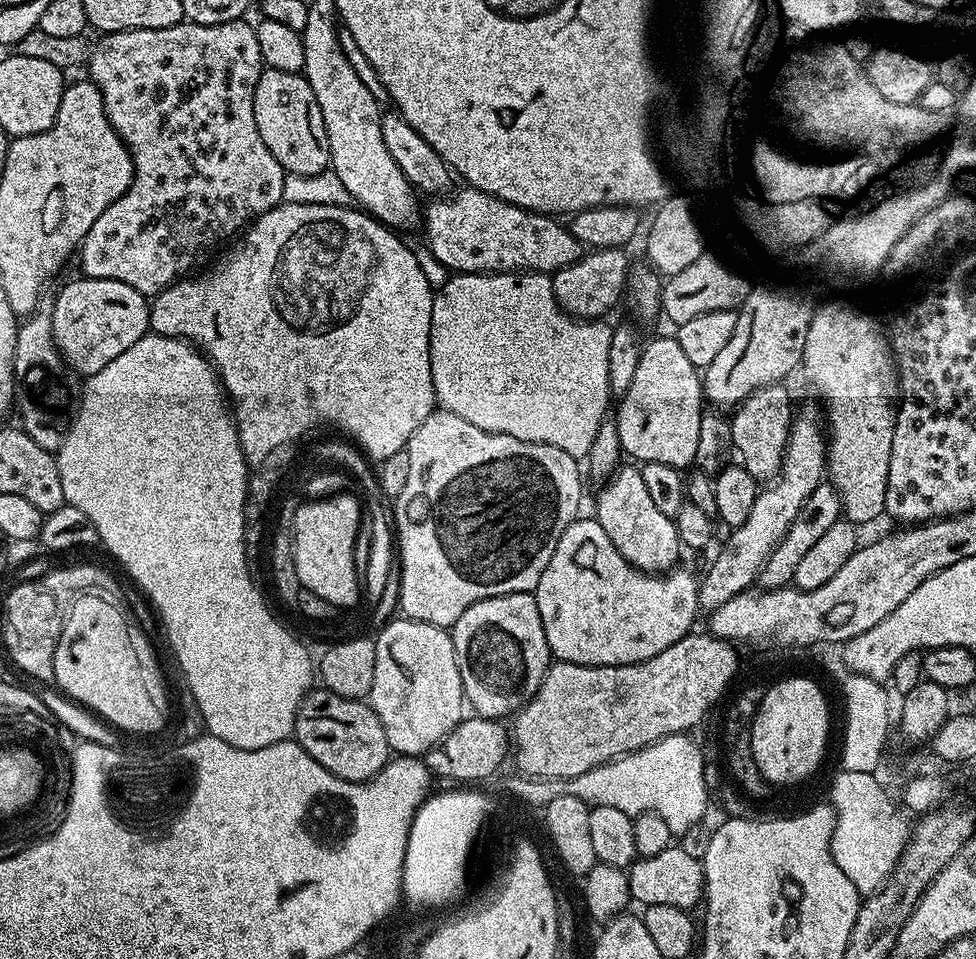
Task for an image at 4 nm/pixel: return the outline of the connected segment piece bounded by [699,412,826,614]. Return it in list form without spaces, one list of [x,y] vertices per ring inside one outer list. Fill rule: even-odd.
[[[804,412],[795,417],[792,428],[788,431],[788,445],[784,451],[784,465],[779,476],[767,485],[765,490],[757,491],[754,507],[746,522],[731,529],[727,534],[728,541],[716,552],[712,565],[705,570],[700,581],[700,606],[705,613],[712,613],[722,606],[722,602],[730,602],[739,592],[749,591],[757,583],[764,564],[770,554],[782,542],[782,538],[790,530],[800,507],[804,505],[818,485],[826,476],[826,434],[822,424],[810,413]]]

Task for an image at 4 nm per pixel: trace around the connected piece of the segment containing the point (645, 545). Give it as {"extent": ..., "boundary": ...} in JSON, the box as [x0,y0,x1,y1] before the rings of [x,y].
{"extent":[594,467,682,574],"boundary":[[[617,467],[601,487],[605,488],[596,496],[594,519],[600,523],[602,530],[606,530],[606,538],[614,542],[618,554],[622,554],[622,558],[639,572],[663,574],[673,571],[678,564],[676,559],[682,553],[676,521],[654,506],[650,494],[646,494],[646,486],[642,486],[640,468],[624,467]]]}

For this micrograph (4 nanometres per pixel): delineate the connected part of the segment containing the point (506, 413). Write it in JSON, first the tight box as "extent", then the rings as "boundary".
{"extent":[430,272,613,457],"boundary":[[[462,272],[447,278],[449,280],[441,288],[439,285],[435,289],[430,314],[430,374],[434,382],[437,405],[445,412],[458,414],[458,418],[466,418],[466,422],[470,422],[470,426],[478,426],[478,430],[510,434],[510,438],[558,446],[558,450],[566,450],[566,454],[571,456],[587,457],[600,424],[606,420],[604,414],[610,410],[608,365],[613,325],[604,324],[608,322],[603,319],[579,321],[562,311],[554,298],[551,275],[542,272]]]}

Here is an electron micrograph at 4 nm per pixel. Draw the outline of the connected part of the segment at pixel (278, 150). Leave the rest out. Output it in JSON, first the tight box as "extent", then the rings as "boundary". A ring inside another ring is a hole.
{"extent":[254,68,332,176],"boundary":[[[265,68],[254,90],[254,122],[258,122],[258,134],[266,142],[266,150],[278,158],[285,173],[293,176],[309,176],[329,171],[332,155],[326,134],[326,122],[322,122],[322,110],[310,82],[303,74]]]}

